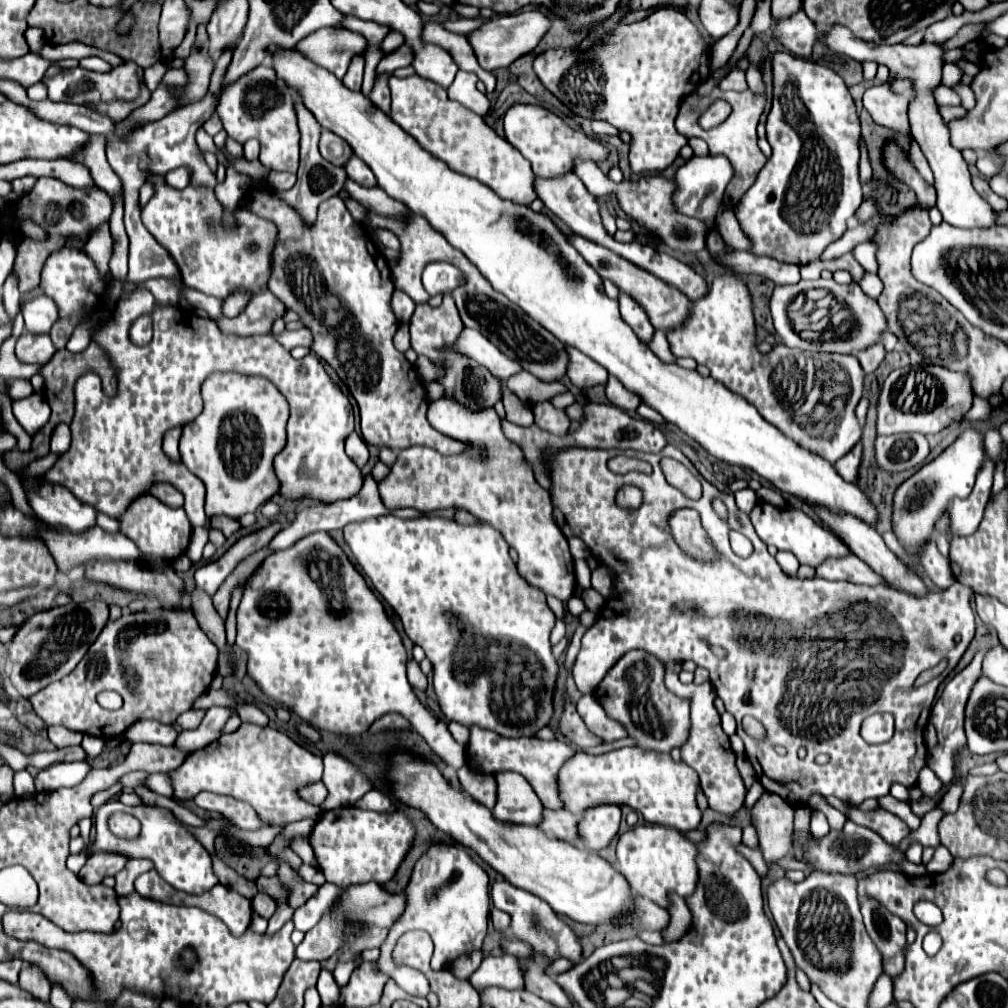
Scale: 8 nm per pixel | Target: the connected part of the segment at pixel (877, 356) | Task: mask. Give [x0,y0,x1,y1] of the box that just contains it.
[856,342,886,372]

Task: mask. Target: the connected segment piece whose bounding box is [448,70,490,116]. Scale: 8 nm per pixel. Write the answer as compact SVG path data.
M460 70L448 88L448 98L456 100L464 108L468 108L480 116L486 116L490 110L490 100L486 98L486 94L478 92L476 82L478 82L476 74Z

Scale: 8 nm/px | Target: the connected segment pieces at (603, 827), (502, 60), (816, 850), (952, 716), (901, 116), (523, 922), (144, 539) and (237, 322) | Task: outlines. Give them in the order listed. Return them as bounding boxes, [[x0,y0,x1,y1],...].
[[580,804,622,852],[466,10,550,72],[800,824,926,876],[926,652,984,782],[864,78,910,134],[490,882,582,962],[118,494,192,562],[216,288,286,336]]

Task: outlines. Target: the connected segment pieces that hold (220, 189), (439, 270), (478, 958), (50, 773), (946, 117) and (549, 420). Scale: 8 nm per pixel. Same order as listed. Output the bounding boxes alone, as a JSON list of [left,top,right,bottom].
[[216,166,250,210],[422,262,464,296],[452,949,483,980],[34,762,88,792],[938,106,967,122],[532,400,570,434]]

